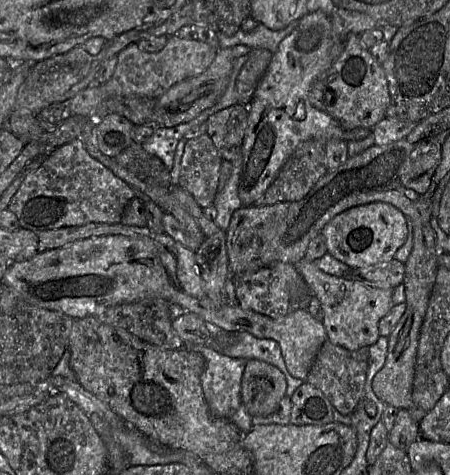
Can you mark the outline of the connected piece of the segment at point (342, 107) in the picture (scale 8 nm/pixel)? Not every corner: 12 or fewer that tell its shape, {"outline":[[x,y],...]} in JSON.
{"outline":[[352,34],[324,73],[346,130],[385,118],[385,73]]}

